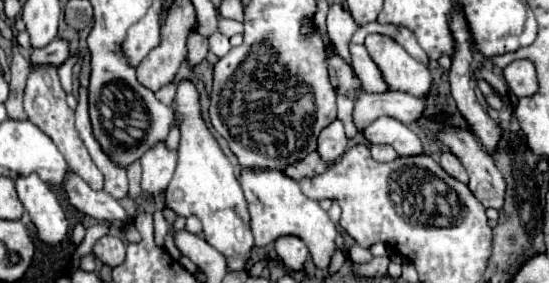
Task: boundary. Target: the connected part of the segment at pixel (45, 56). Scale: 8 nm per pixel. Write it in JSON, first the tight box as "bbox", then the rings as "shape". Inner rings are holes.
{"bbox":[31,37,69,67],"shape":[[[57,37],[47,47],[33,49],[31,63],[35,67],[41,67],[41,65],[61,65],[67,57],[69,57],[69,45],[67,45],[67,41],[63,41],[63,39]]]}

